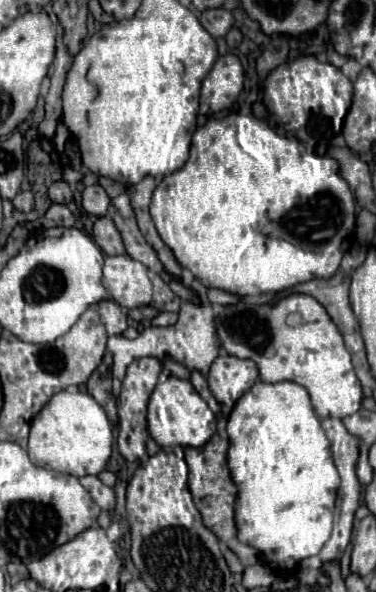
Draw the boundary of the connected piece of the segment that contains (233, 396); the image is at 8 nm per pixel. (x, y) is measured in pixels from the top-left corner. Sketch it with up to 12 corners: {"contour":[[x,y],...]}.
{"contour":[[219,356],[211,394],[231,408],[257,380],[253,360]]}

